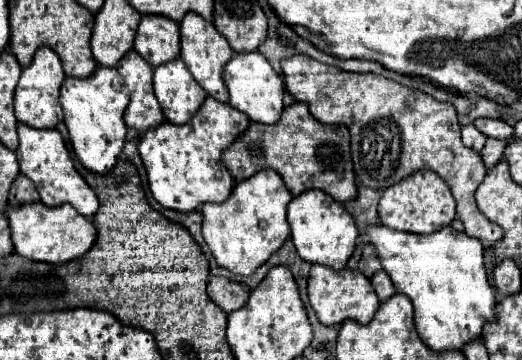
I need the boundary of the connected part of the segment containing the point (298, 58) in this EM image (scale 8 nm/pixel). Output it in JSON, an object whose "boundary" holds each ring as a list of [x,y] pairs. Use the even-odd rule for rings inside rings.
{"boundary":[[[294,54],[286,60],[282,60],[282,74],[284,74],[284,90],[294,100],[308,104],[308,108],[310,108],[312,116],[316,116],[316,120],[320,120],[322,124],[344,124],[350,130],[354,172],[364,186],[384,190],[392,184],[398,184],[400,180],[408,178],[410,174],[414,174],[418,170],[434,170],[452,190],[456,206],[458,206],[458,218],[462,220],[462,224],[466,228],[464,232],[468,236],[478,238],[486,250],[490,250],[492,244],[496,244],[504,238],[502,228],[498,224],[490,222],[476,206],[474,192],[476,192],[478,184],[484,180],[486,168],[484,168],[480,154],[462,144],[456,110],[450,102],[440,102],[420,90],[406,88],[406,86],[402,86],[394,80],[388,80],[384,76],[344,72],[336,66],[316,62],[314,58],[306,56],[306,54]]]}

